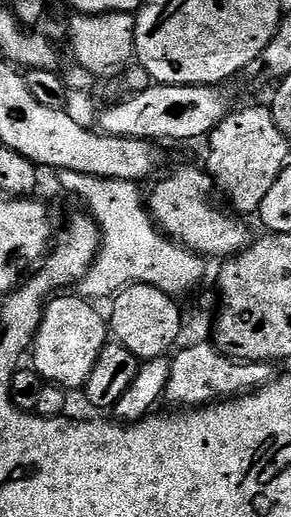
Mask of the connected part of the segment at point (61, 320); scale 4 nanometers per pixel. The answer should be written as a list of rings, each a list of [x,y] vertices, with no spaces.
[[[70,294],[55,295],[43,311],[38,333],[32,341],[32,367],[43,381],[67,390],[82,390],[92,374],[100,350],[108,343],[108,320],[93,308],[95,305],[89,299],[78,294],[66,295]]]

